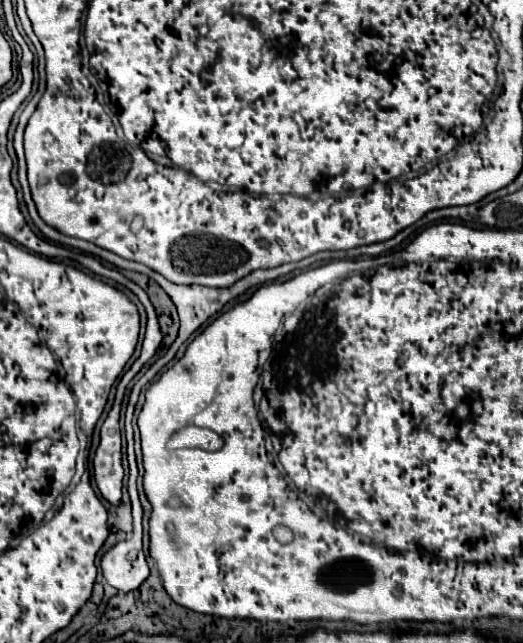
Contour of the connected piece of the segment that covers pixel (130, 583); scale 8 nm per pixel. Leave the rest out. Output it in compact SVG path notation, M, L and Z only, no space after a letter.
M131 472L129 478L129 496L133 502L133 534L125 542L117 542L101 560L101 570L109 586L113 586L117 592L133 592L137 590L149 576L149 566L145 562L143 554L143 506L139 502L137 486L135 486L137 474Z

